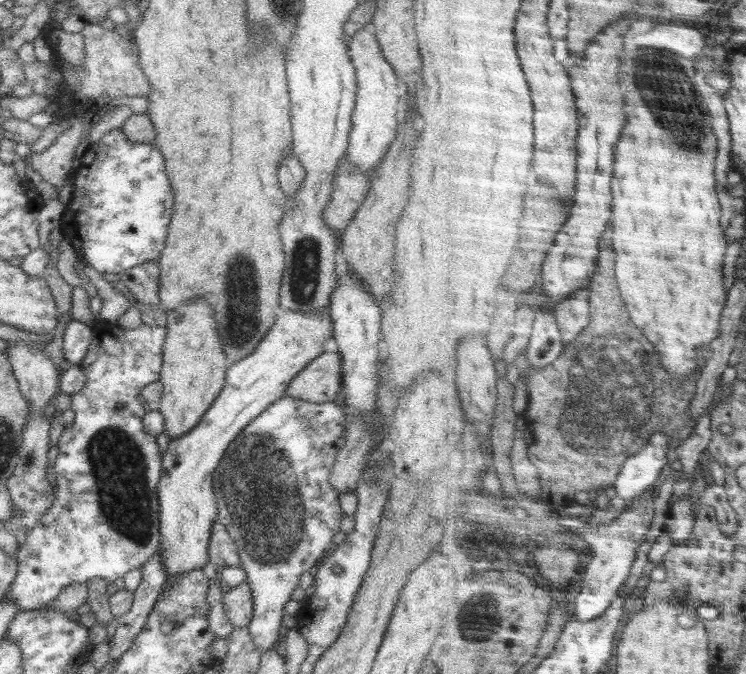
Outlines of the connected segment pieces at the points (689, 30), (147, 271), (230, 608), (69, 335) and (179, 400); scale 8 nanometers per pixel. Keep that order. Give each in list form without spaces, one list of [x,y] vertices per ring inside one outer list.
[[[676,22],[660,24],[650,32],[638,34],[636,40],[640,42],[640,46],[658,46],[674,52],[678,50],[678,54],[692,60],[702,57],[711,47],[706,42],[706,36],[698,28]]]
[[[151,260],[129,268],[119,274],[120,281],[122,281],[129,289],[130,292],[135,296],[137,301],[142,304],[160,306],[161,302],[159,299],[159,278],[160,278],[160,267],[157,260]]]
[[[247,580],[223,595],[223,608],[229,622],[233,627],[247,627],[253,615],[253,598]]]
[[[72,319],[66,326],[62,338],[67,367],[78,369],[82,359],[87,355],[87,350],[94,346],[94,330]]]
[[[190,299],[183,302],[180,308],[166,311],[167,335],[163,344],[163,357],[160,382],[163,384],[163,391],[156,410],[163,416],[165,434],[176,439],[180,435],[194,428],[200,422],[202,415],[210,408],[210,405],[220,394],[225,385],[226,378],[226,355],[217,333],[214,312],[208,308],[208,303],[203,299]]]

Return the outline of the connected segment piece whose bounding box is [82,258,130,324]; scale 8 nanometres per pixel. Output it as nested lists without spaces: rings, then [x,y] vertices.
[[[82,258],[82,262],[84,262],[82,268],[84,268],[86,276],[98,290],[98,301],[102,308],[98,318],[108,324],[116,324],[130,308],[129,300],[114,288],[113,283],[104,279],[103,275],[87,264],[85,259]]]

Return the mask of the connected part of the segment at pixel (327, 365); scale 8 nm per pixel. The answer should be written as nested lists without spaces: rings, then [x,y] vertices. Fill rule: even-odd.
[[[325,352],[306,365],[288,385],[284,395],[303,401],[333,401],[343,388],[340,353]]]

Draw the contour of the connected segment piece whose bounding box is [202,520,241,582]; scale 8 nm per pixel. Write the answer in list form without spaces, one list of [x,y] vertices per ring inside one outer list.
[[[217,520],[213,522],[208,547],[209,561],[202,571],[211,581],[216,577],[218,565],[224,567],[241,567],[241,558],[236,543],[229,535],[226,527]]]

